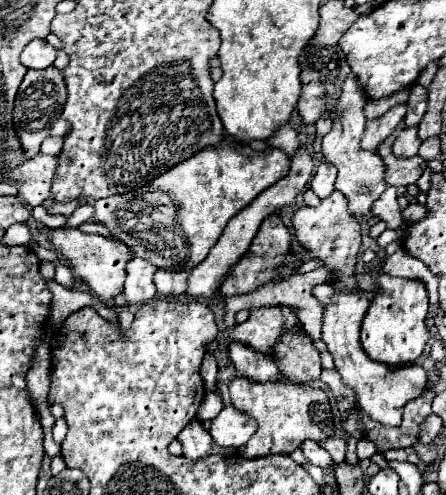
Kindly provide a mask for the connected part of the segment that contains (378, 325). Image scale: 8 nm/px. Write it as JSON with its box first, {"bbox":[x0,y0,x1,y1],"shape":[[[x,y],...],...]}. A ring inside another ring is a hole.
{"bbox":[360,275,430,365],"shape":[[[378,275],[378,287],[380,293],[370,303],[362,321],[362,329],[360,329],[362,349],[372,361],[378,363],[386,363],[386,365],[414,363],[422,355],[430,339],[426,327],[426,315],[428,315],[426,287],[420,281],[388,277],[388,275]]]}

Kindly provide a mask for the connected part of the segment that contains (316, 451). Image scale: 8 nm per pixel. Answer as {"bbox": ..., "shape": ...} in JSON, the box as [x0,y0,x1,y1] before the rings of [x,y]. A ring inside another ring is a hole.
{"bbox":[302,441,332,469],"shape":[[[306,441],[302,443],[302,451],[306,455],[306,459],[322,469],[330,469],[332,467],[332,457],[328,455],[328,451],[324,451],[324,447],[320,447],[318,443],[314,441]]]}

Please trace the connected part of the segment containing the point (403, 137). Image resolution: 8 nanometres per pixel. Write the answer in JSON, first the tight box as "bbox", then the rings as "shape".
{"bbox":[392,127,420,159],"shape":[[[410,127],[410,129],[404,129],[396,137],[396,141],[392,145],[392,153],[400,159],[410,159],[418,153],[418,147],[420,147],[420,139],[416,135],[416,127]]]}

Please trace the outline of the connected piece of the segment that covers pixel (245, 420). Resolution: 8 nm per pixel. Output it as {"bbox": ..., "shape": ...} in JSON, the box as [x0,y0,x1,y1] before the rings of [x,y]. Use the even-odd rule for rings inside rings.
{"bbox":[210,405,256,447],"shape":[[[226,405],[216,419],[212,419],[210,435],[220,447],[242,447],[256,433],[256,421],[232,405]]]}

